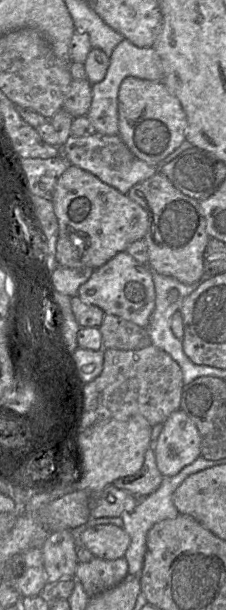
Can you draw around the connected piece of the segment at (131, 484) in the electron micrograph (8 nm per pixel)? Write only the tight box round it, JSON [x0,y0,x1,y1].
[112,447,163,496]

